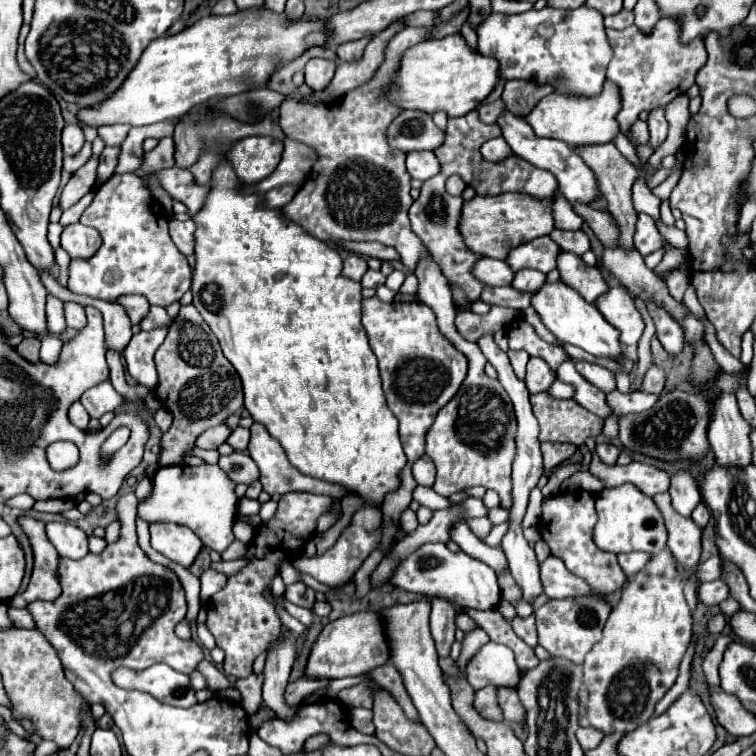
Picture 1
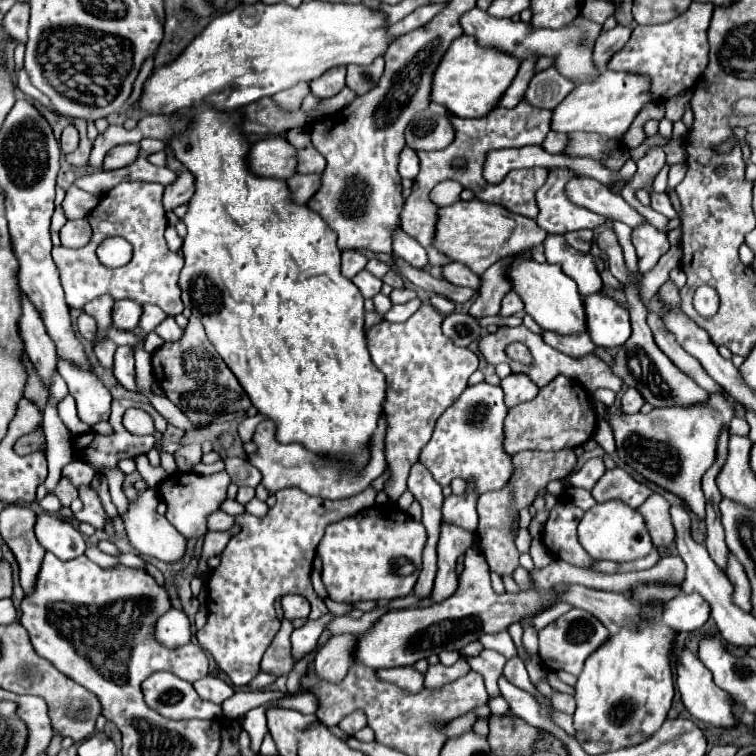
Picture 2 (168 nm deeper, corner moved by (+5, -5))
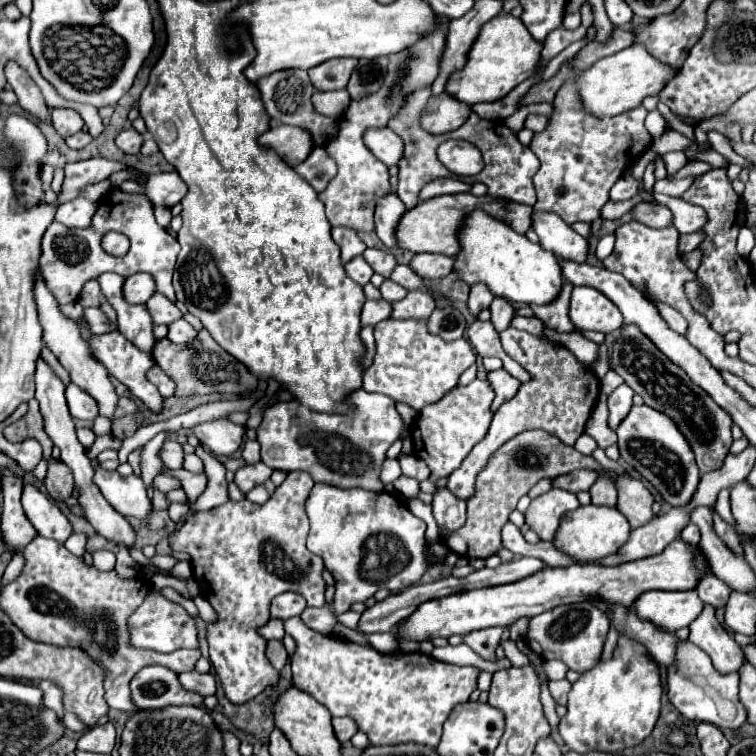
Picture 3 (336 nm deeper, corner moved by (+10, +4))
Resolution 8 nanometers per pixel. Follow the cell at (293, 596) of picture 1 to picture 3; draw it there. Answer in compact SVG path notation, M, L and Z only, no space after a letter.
M284 592L284 594L280 594L272 600L270 612L272 612L272 616L286 620L286 618L292 618L292 616L300 616L304 608L306 608L306 600L300 594Z

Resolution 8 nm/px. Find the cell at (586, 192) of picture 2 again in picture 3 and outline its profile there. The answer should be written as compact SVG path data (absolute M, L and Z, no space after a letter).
M638 202L632 210L632 216L636 222L650 226L650 228L662 228L672 224L672 212L666 206L660 204L646 204L646 202Z

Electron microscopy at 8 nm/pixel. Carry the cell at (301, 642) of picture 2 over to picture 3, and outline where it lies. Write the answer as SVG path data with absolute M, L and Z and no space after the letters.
M316 484L306 502L306 510L310 518L308 550L324 560L326 570L334 576L336 582L336 592L330 602L334 616L346 612L352 602L364 602L380 588L400 592L420 582L424 574L424 522L416 518L396 496L388 492L368 492L360 488L340 490L336 486Z

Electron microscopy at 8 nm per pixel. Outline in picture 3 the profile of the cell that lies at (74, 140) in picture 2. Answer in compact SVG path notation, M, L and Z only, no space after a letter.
M54 108L50 112L50 116L52 116L52 124L54 124L56 132L62 138L68 138L68 136L80 132L84 126L84 120L80 118L80 114L76 110L70 110L70 108Z

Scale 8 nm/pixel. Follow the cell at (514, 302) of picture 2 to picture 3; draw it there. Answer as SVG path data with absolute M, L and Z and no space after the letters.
M494 298L494 302L490 304L490 312L492 324L496 326L498 332L506 330L510 326L510 320L514 318L514 306L506 298Z

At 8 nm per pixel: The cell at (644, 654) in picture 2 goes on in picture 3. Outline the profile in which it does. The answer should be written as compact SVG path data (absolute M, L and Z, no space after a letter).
M632 654L628 658L598 660L596 666L582 672L568 694L568 712L560 720L560 736L570 750L580 754L590 750L620 752L638 746L650 732L660 714L662 700L660 670L654 658Z

